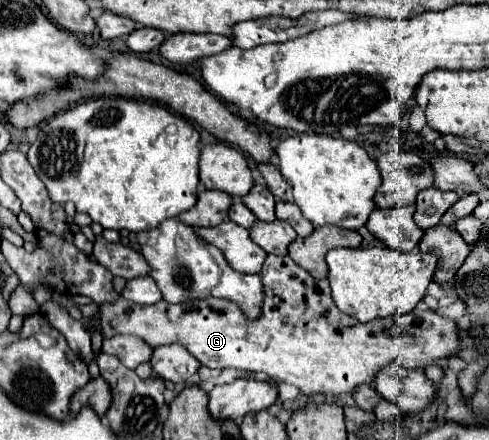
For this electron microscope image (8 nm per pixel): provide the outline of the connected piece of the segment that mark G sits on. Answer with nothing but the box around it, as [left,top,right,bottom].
[92,255,458,395]

